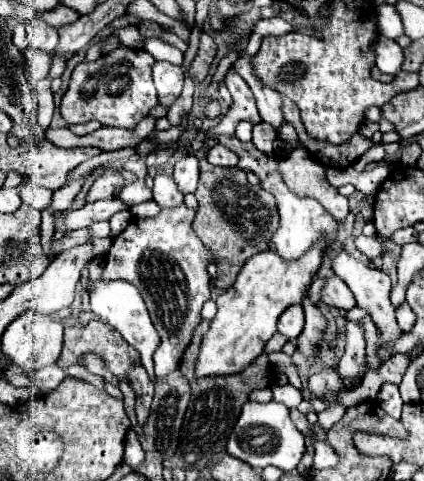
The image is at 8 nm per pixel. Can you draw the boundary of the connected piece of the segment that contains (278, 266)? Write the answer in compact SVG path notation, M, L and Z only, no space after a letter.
M318 239L310 251L296 261L284 261L276 249L252 255L234 285L226 289L218 299L218 313L212 319L208 333L202 337L202 347L196 363L196 375L230 375L240 373L250 365L262 351L266 341L276 333L276 321L280 313L294 303L300 303L306 295L312 277L318 273L322 263L322 251L326 241Z

